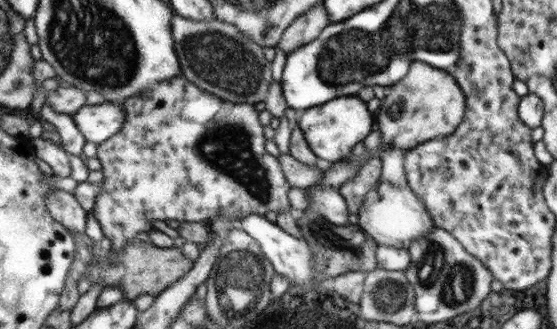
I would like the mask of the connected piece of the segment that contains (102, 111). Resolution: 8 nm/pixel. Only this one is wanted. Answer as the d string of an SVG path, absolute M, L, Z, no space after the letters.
M105 102L99 105L85 105L72 115L86 141L100 144L119 134L128 121L128 112L119 103Z

